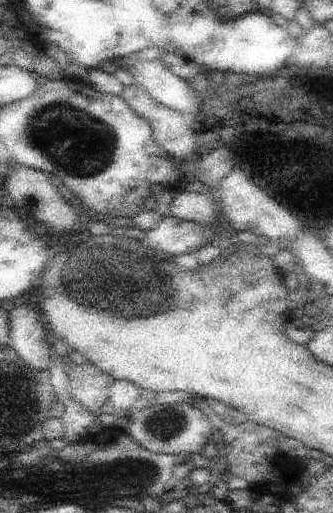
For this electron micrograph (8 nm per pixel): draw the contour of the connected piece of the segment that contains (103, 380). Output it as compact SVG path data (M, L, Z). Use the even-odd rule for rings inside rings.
M91 363L75 365L75 369L69 373L69 393L73 399L77 399L83 407L87 407L95 417L99 417L99 407L107 403L111 387L115 379L97 369Z

